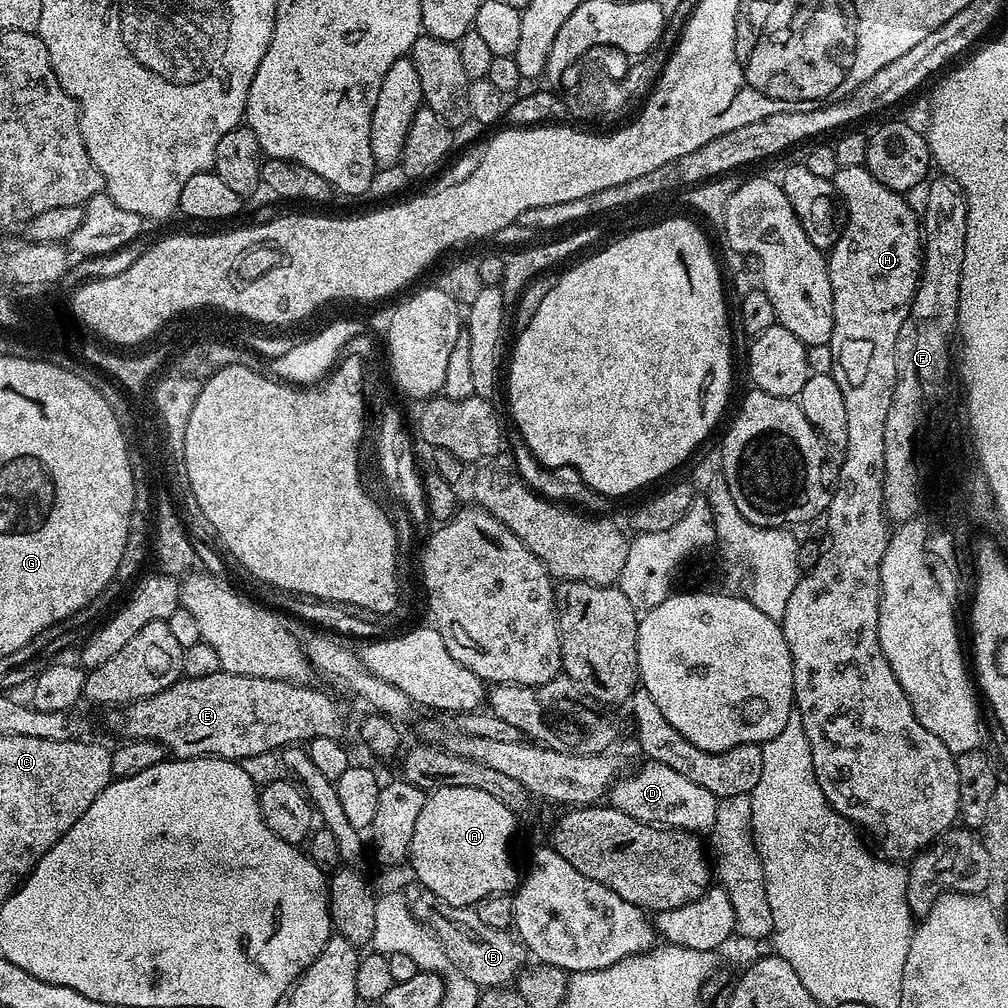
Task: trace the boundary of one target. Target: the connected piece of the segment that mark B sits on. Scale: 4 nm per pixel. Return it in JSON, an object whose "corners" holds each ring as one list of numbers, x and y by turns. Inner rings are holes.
{"corners":[[419,884,405,890,404,897,417,920,427,925,438,938,451,969,462,973,481,988,503,987,511,983,527,965,528,951,519,937,507,929,497,930,484,925,475,907,458,907,443,902]]}

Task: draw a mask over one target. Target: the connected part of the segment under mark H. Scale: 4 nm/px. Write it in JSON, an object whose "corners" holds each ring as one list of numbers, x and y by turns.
{"corners":[[846,166,845,168,839,168,834,177,834,183,836,185,837,197,842,201,842,208,848,211,848,221,843,221,842,231,837,235,830,251,826,256,826,263,828,266,828,273,830,274,830,286,832,287,832,309,834,310,834,326,832,327,832,338,831,343,834,345,836,354,836,368,838,369,838,376,840,379,840,389,842,390,842,398,846,398,846,430,848,431,848,445,845,446,842,453,842,459,844,461,840,464,840,473,836,476,836,484,834,480,834,487,831,489,832,501,828,504,828,510,826,513,826,521,828,520,828,548,826,544,826,555,823,557,821,563,815,564,814,567,808,572,803,573,800,577,800,581,794,586,794,590,790,594,790,600,786,602,786,608,784,610,784,618,782,621,782,627,784,629,784,637,786,638,786,646,790,646,790,658,792,659,792,665,794,666,794,694,796,699,794,701,795,711,799,712,802,718,802,726,806,730,806,738,810,742,810,750,812,751,812,761,814,762,814,774,816,775,816,781,818,786,822,790,822,794,826,794,829,804,832,805,838,814,845,816,847,820,851,820,853,824,859,826,865,833,872,832,874,839,880,843,879,851,883,853,887,859,893,862,908,862,911,861,912,857,916,855,917,852,921,852,924,848,927,848,929,844,932,844,939,838,944,832,948,831,949,828,953,827,957,823,958,817,960,815,960,799,958,798,958,770,956,769,956,756,950,751,946,746,942,746,942,742,938,742,938,738,934,738,934,734,930,734,930,730,926,730,926,726,922,726,918,722,918,718,914,714,914,710,910,706,910,702,906,698,906,694,902,690,902,686,896,678,894,678,894,672,890,670,890,664,886,662,886,658,882,654,880,649,880,643,878,642,878,610,880,609,880,563,882,562,882,554,886,554,886,546,888,545,888,538,890,535,890,521,884,511,884,435,886,434,886,414,890,414,890,402,894,398,894,386,896,385,896,343,900,337,900,331,902,326,906,322,908,317,908,312,912,309,912,299,916,297,916,287,920,284,920,269,922,267,922,220,916,212,907,204,905,197,898,192,892,192,886,187,882,182,878,182,874,177,868,173,867,167,864,166]]}

